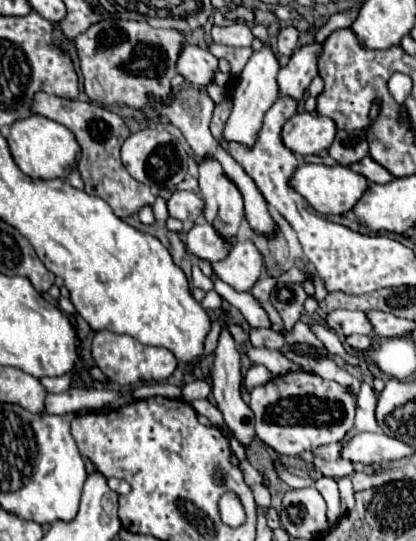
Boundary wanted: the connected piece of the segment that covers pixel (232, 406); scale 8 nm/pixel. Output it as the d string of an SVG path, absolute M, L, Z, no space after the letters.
M220 319L222 323L222 331L220 331L220 337L218 337L218 345L214 349L214 365L212 365L212 393L214 393L214 399L218 403L218 409L222 411L222 417L224 417L224 425L230 427L230 431L234 433L234 439L240 441L240 445L244 449L250 449L252 441L254 441L254 413L250 411L250 407L242 401L242 395L240 395L240 385L242 385L242 375L240 375L240 353L238 353L238 343L234 341L230 329L228 329L228 323L224 319Z

